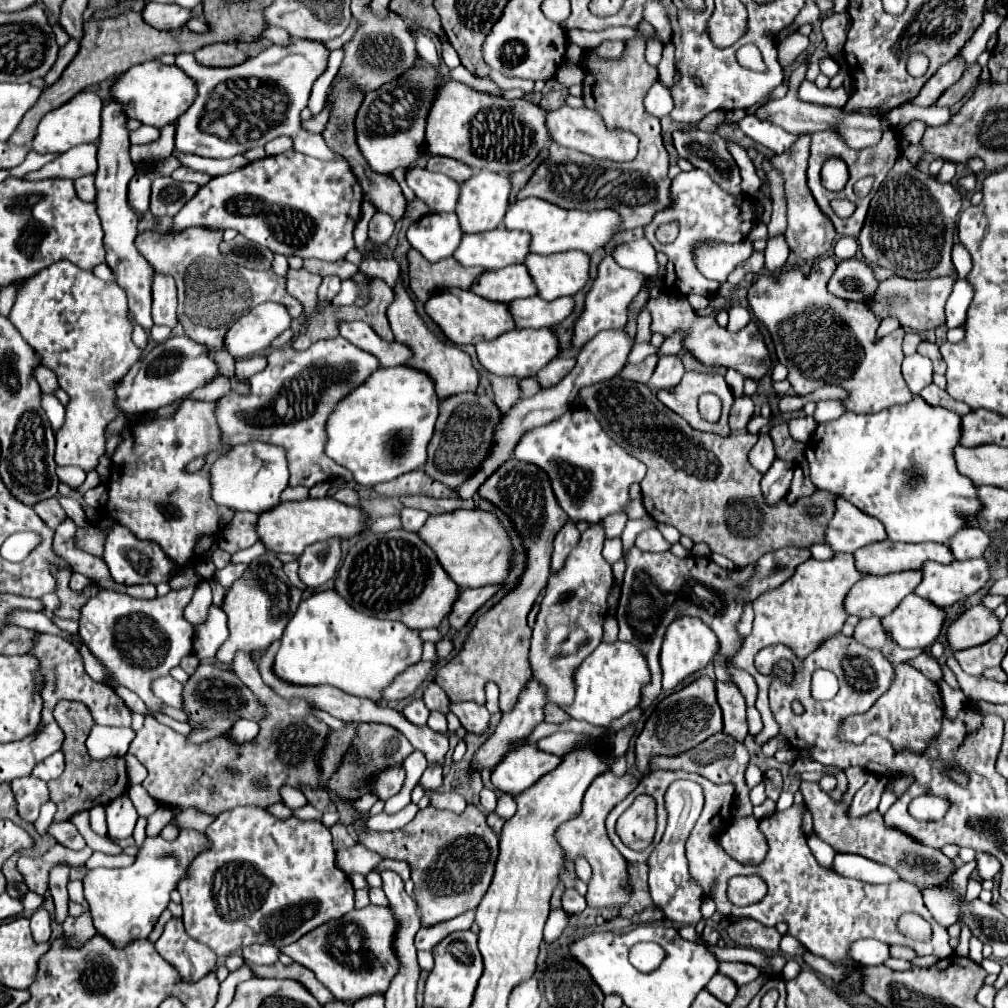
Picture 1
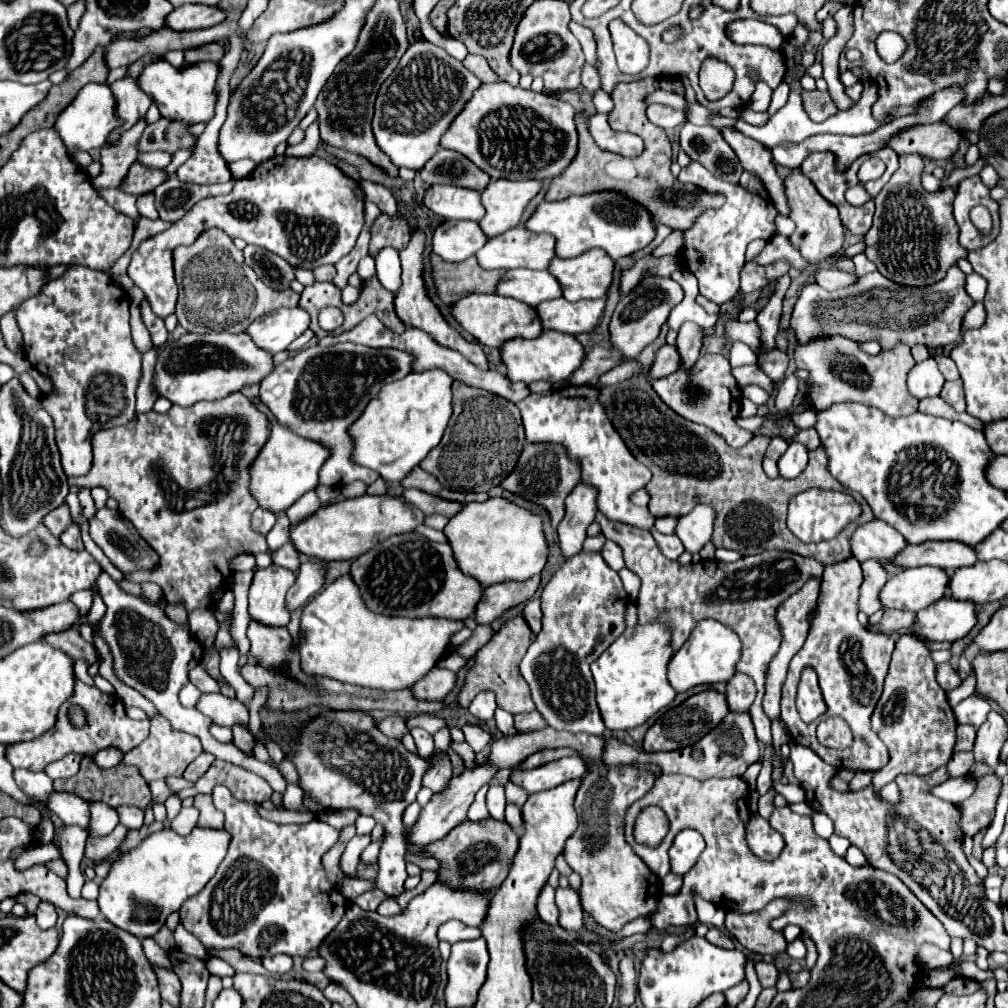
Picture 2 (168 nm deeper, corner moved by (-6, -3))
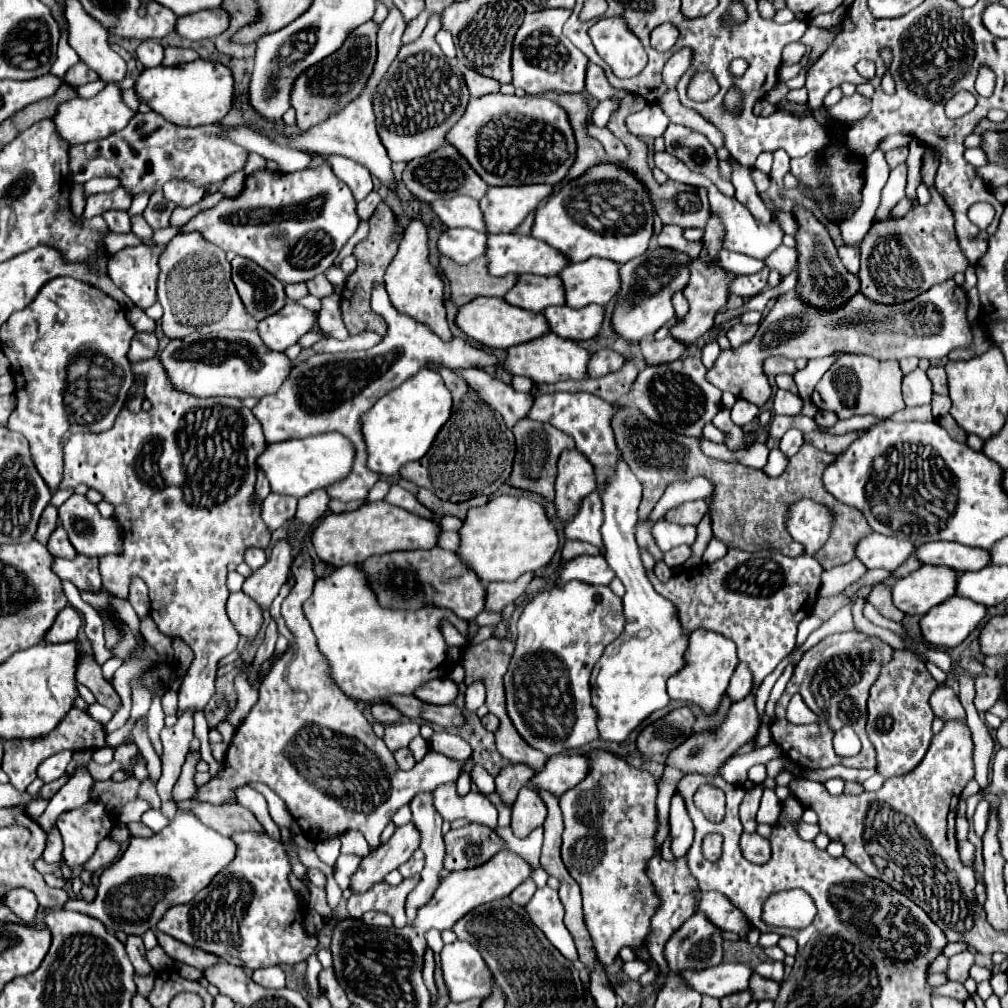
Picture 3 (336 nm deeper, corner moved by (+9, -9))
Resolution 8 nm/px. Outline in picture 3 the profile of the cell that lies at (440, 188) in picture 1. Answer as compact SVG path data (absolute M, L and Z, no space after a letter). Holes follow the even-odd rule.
M457 195L453 199L437 199L437 203L431 203L431 207L447 227L471 227L475 231L487 233L477 199Z

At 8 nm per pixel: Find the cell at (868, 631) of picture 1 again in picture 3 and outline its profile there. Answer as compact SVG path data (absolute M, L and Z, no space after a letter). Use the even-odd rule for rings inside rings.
M875 583L873 587L871 587L871 593L867 595L867 601L869 603L873 603L875 605L875 609L883 615L883 617L887 617L887 619L893 619L893 621L903 621L903 613L895 607L895 603L893 603L893 599L891 599L891 587L889 585L885 585L885 583Z

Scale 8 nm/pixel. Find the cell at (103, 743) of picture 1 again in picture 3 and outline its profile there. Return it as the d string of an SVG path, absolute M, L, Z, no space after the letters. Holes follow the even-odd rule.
M79 767L77 773L51 797L49 807L37 819L41 823L41 827L45 827L45 833L49 833L49 829L53 827L57 815L61 815L67 809L75 809L75 807L87 803L87 799L91 797L93 783L95 781L91 779L89 771L85 767Z

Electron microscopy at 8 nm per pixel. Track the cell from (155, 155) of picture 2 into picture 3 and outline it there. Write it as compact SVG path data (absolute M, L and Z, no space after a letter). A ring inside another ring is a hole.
M99 177L99 179L91 179L91 181L83 183L85 197L95 195L95 193L107 193L117 187L119 187L119 179L115 179L115 177Z

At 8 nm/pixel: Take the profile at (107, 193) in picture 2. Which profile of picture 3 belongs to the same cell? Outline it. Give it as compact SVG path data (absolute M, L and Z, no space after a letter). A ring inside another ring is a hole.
M107 211L103 215L103 219L105 219L109 231L113 231L113 233L129 233L131 231L131 219L125 211L123 213L121 211Z

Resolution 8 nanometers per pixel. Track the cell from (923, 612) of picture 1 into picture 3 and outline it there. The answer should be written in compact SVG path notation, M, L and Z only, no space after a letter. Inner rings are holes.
M955 595L941 603L941 607L933 607L933 611L925 613L921 619L923 637L935 647L957 647L965 641L965 637L975 631L975 627L987 615L987 607Z

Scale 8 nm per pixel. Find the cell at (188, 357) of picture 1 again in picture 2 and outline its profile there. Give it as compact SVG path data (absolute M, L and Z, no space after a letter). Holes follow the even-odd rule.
M186 333L178 341L168 341L160 347L154 367L156 389L160 397L180 407L190 407L204 399L220 399L244 385L260 383L272 371L272 353L264 353L252 345L246 333Z

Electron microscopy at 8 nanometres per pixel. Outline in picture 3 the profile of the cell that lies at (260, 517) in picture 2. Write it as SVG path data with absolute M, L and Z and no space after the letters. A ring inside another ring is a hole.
M257 469L257 485L255 485L255 493L257 493L257 499L263 501L269 493L271 493L271 487L269 487L269 481L265 479L265 473L261 469Z

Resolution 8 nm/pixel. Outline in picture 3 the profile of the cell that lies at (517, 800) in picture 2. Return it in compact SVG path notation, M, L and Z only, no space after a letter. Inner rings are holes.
M475 765L471 771L471 777L473 777L473 783L477 785L479 791L493 793L493 777L483 769L483 765Z

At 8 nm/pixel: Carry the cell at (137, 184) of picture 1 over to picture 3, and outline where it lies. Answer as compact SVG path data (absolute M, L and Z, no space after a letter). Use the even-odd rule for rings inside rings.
M131 217L131 223L133 223L133 233L141 239L141 243L145 243L145 245L155 245L153 243L153 229L145 223L145 219L143 217Z

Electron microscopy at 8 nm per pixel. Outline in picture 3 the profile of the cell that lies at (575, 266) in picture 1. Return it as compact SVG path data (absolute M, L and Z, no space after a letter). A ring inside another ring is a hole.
M601 257L571 263L567 271L561 273L561 279L565 283L567 305L573 309L581 309L591 303L607 305L621 289L619 265Z

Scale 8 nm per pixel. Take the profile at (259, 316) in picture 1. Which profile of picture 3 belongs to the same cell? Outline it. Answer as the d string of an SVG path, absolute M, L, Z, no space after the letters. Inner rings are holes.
M289 301L281 311L269 315L269 319L263 319L257 325L257 331L269 349L285 351L287 347L295 345L305 333L309 333L315 321L315 311Z

